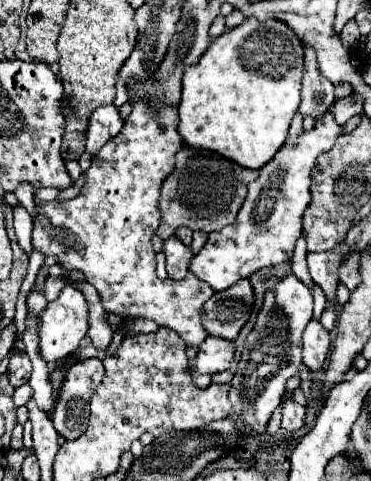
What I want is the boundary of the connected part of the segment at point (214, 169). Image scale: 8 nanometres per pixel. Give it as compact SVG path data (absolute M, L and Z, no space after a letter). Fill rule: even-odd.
M184 147L176 153L176 169L166 177L160 197L162 223L158 227L158 237L168 239L178 227L188 227L192 231L220 231L236 221L236 215L246 199L248 183L258 177L258 171L240 169L232 161L210 153Z

